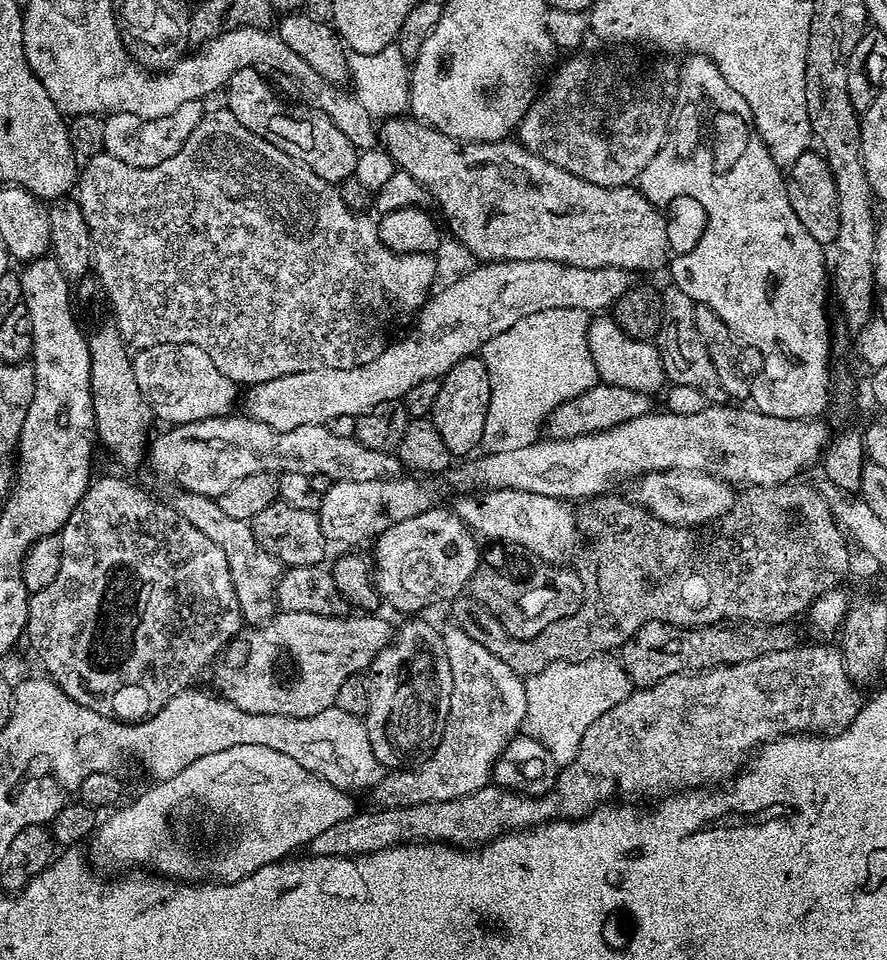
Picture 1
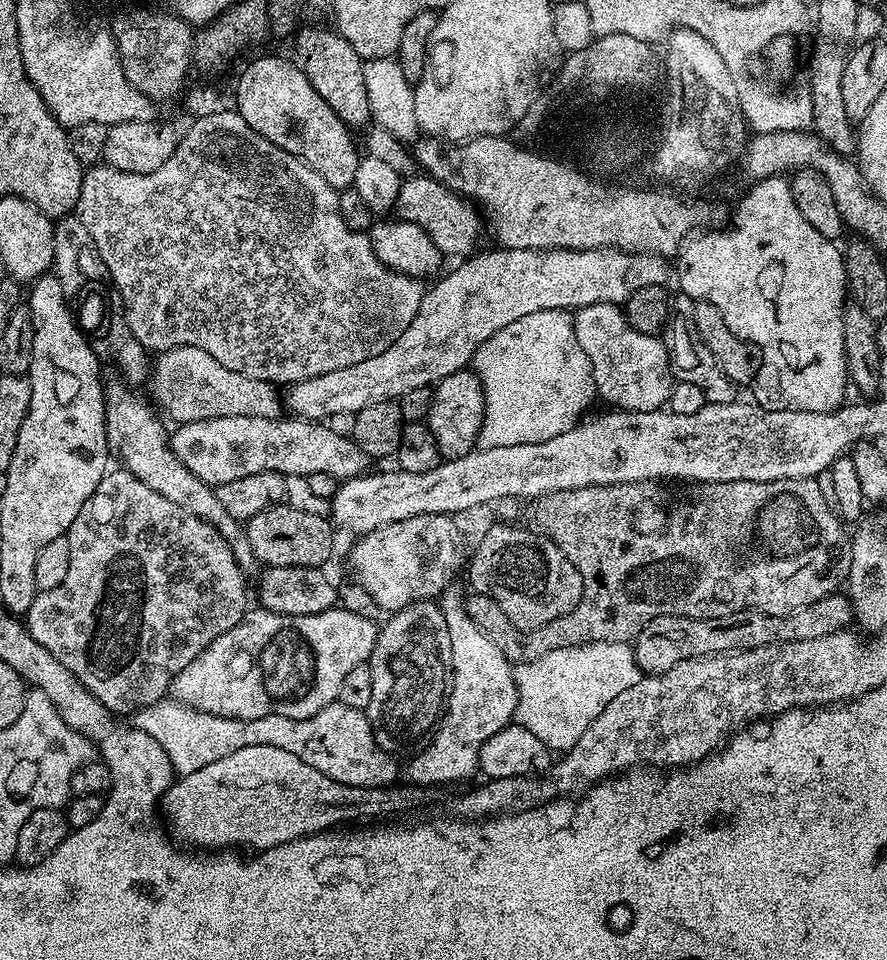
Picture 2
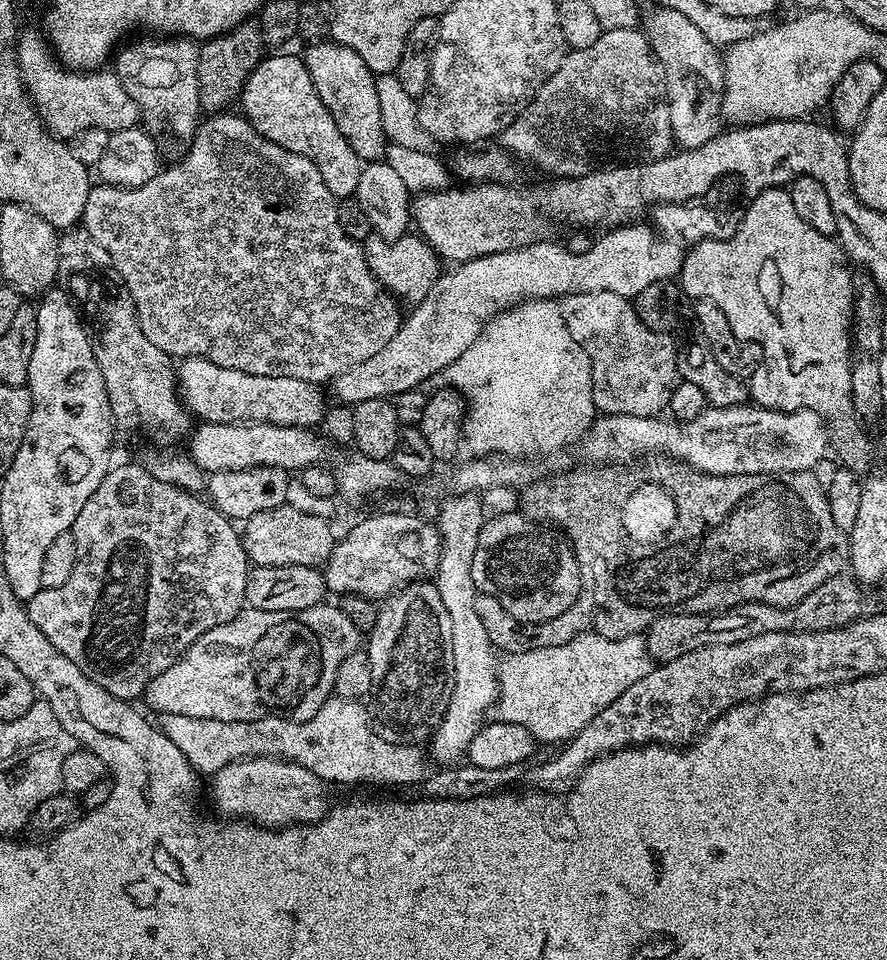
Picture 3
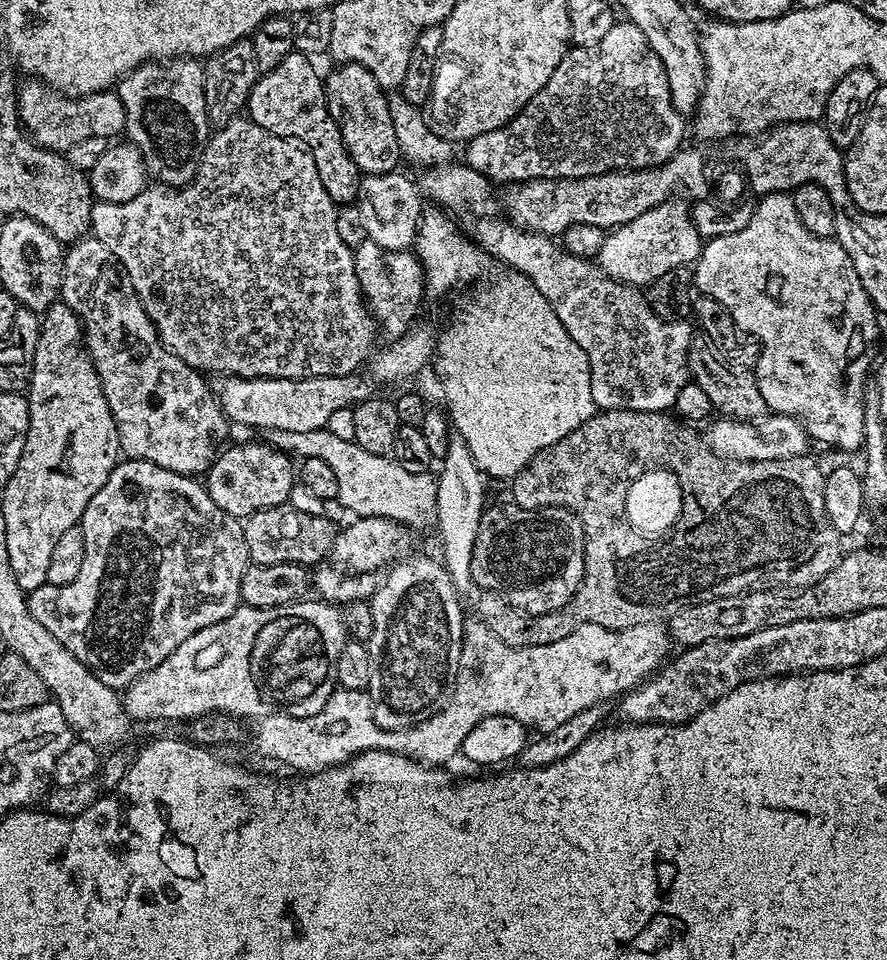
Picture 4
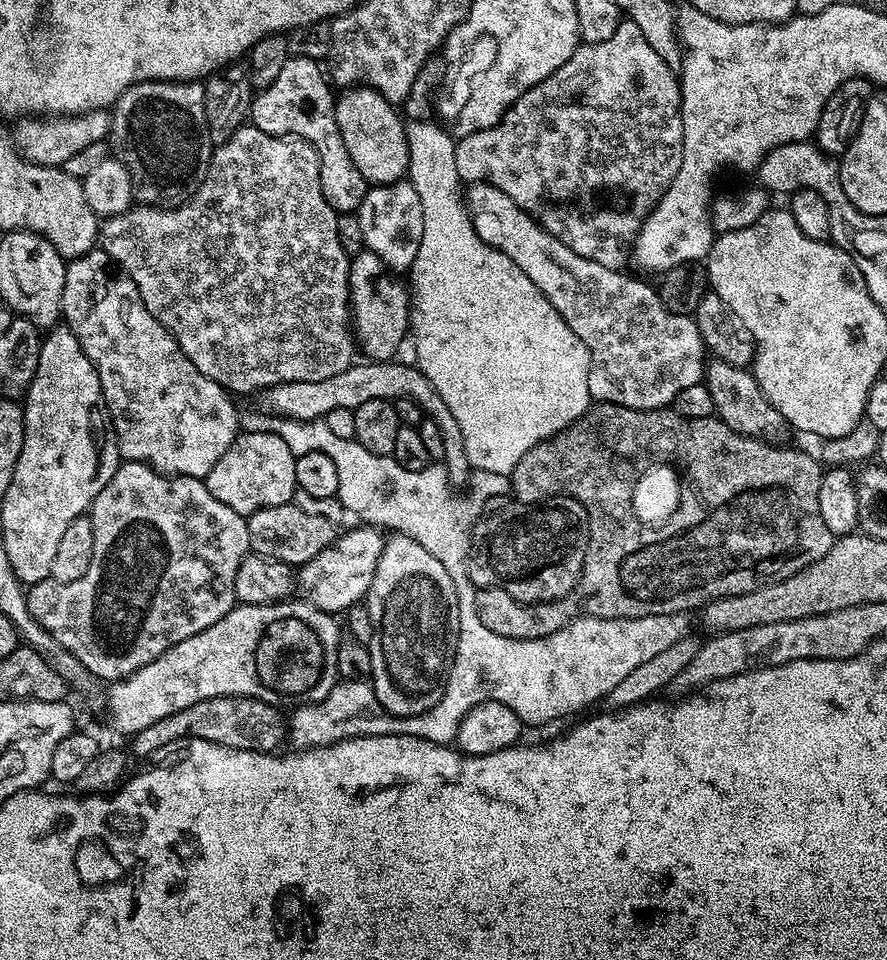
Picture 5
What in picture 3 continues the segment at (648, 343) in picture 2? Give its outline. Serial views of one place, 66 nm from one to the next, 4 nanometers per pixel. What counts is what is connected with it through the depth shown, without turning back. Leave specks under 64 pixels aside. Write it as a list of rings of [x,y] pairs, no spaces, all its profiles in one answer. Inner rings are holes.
[[[573,292],[559,301],[560,313],[570,330],[574,342],[586,350],[592,367],[592,390],[594,404],[599,413],[609,416],[648,417],[663,413],[669,404],[676,384],[682,379],[681,353],[667,332],[650,330],[638,318],[635,303],[629,297],[613,292]]]

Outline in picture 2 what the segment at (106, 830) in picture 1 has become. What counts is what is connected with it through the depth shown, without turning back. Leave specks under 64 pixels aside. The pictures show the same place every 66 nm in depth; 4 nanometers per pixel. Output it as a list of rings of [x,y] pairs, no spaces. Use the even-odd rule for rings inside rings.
[[[246,746],[242,750],[234,750],[234,754],[226,754],[226,758],[218,758],[218,762],[210,762],[210,766],[202,766],[202,770],[180,776],[164,793],[162,812],[168,815],[167,827],[170,832],[172,827],[171,835],[181,836],[189,844],[189,849],[263,850],[347,825],[344,824],[347,820],[368,820],[371,816],[392,818],[395,812],[416,812],[434,803],[440,792],[436,786],[421,788],[407,782],[382,788],[349,786],[322,774],[322,770],[314,770],[314,766],[302,762],[302,758],[298,758],[298,754],[290,754],[290,750],[282,750],[278,746]]]

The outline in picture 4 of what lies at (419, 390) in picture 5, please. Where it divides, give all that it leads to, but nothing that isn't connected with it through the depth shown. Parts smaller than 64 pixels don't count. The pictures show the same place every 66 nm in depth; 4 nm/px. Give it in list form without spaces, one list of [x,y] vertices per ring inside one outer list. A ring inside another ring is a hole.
[[[367,375],[319,376],[318,378],[242,378],[241,376],[220,376],[214,384],[216,400],[220,409],[233,425],[245,424],[248,428],[265,428],[269,433],[274,430],[306,434],[310,430],[327,428],[334,410],[353,409],[364,400],[373,399],[374,384]],[[455,430],[449,431],[448,445],[436,476],[436,523],[440,528],[440,548],[444,551],[442,563],[447,570],[453,587],[460,594],[473,591],[470,558],[474,554],[474,538],[478,538],[478,526],[486,507],[484,495],[488,492],[489,477],[474,462],[474,454],[470,454],[470,446],[466,446],[466,438]]]

